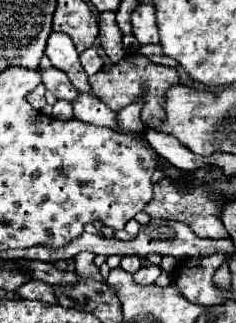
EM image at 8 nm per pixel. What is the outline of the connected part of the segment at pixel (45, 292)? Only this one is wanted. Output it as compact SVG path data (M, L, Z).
M31 279L27 283L23 283L17 293L23 297L23 299L37 299L37 301L45 301L45 303L51 303L51 305L57 305L57 297L53 297L53 289L49 283L45 281L37 281L37 279Z

